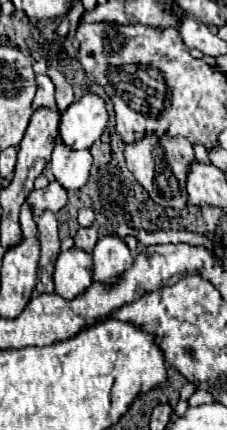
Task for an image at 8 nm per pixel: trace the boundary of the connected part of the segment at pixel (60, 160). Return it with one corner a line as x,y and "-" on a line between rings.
61,139
55,145
53,159
51,159
51,169
55,179
67,189
81,189
89,177
89,169
93,165
93,155
89,149
83,151
73,151
71,147
65,147

